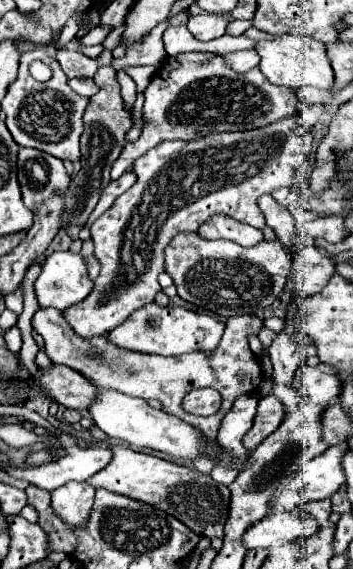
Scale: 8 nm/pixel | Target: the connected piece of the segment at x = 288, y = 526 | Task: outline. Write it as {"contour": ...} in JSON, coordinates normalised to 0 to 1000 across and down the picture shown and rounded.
{"contour":[[[773,898],[688,937],[688,958],[700,965],[773,965],[853,951],[887,937],[898,937],[898,916],[864,905],[864,898]]]}

